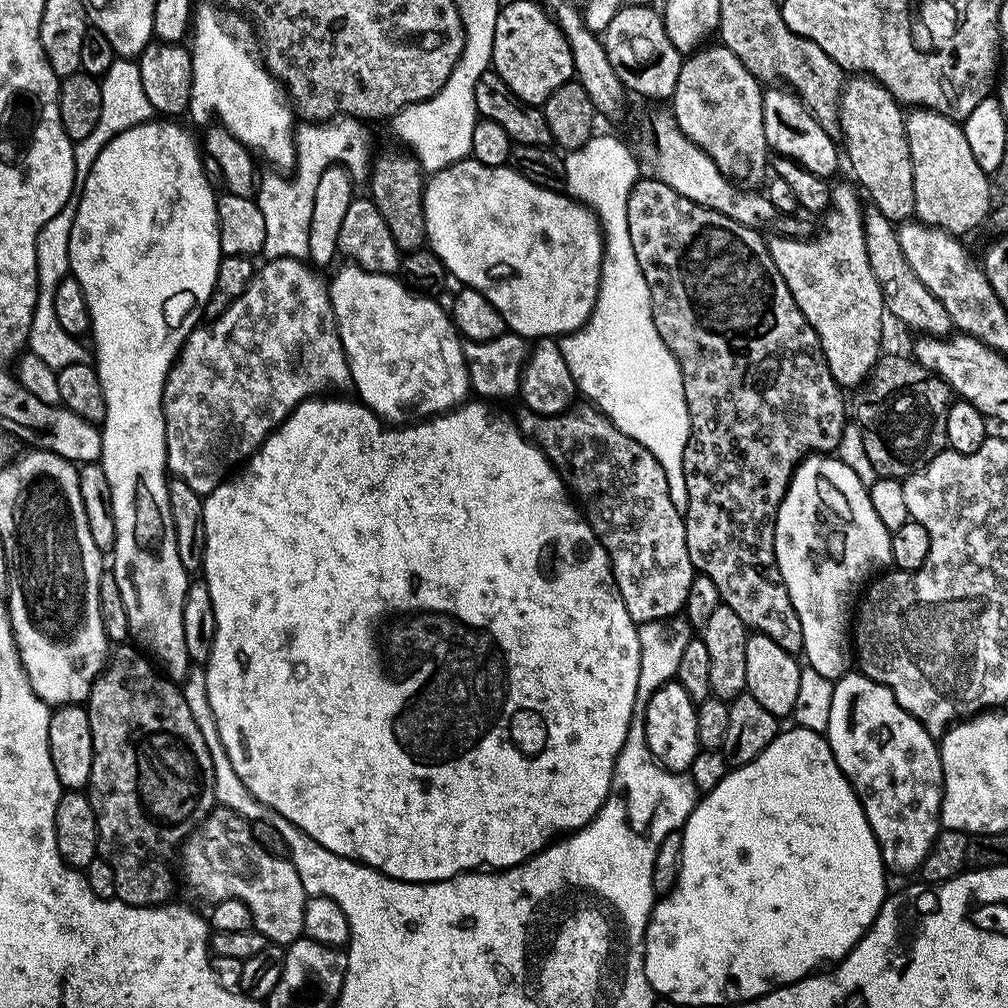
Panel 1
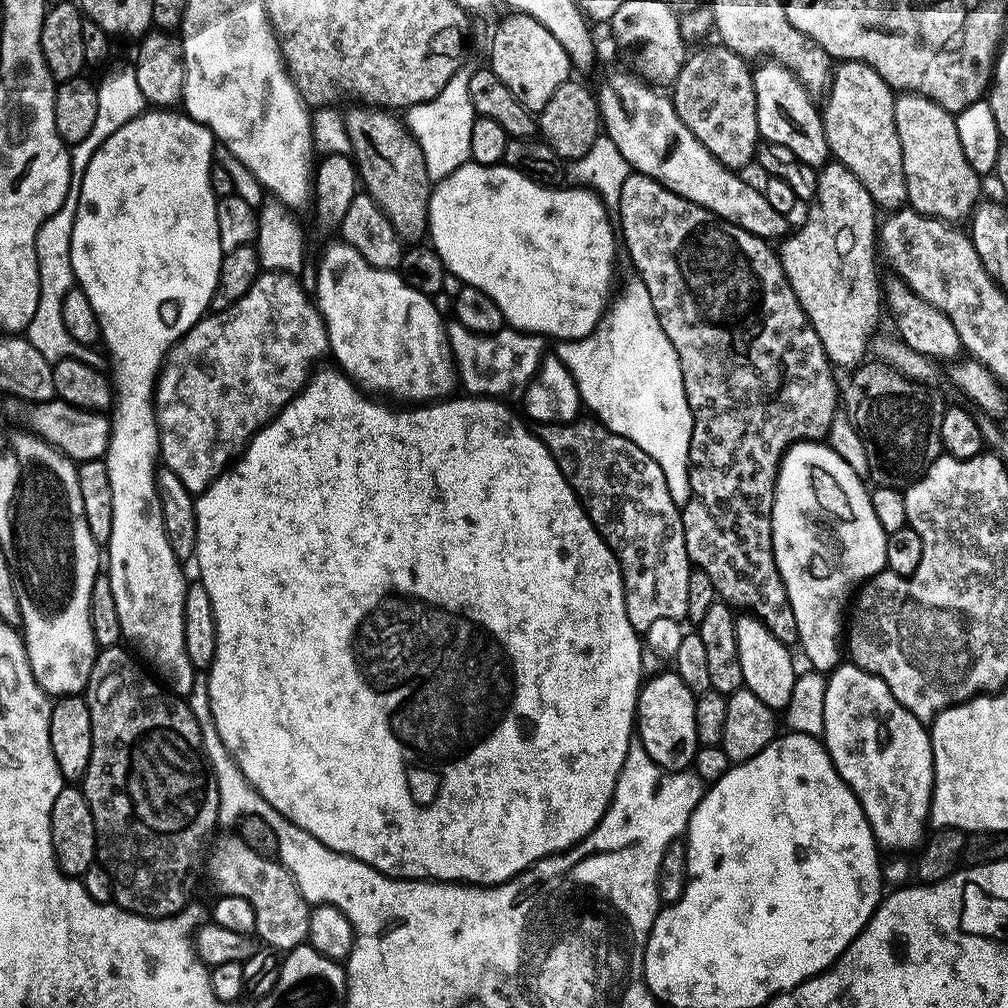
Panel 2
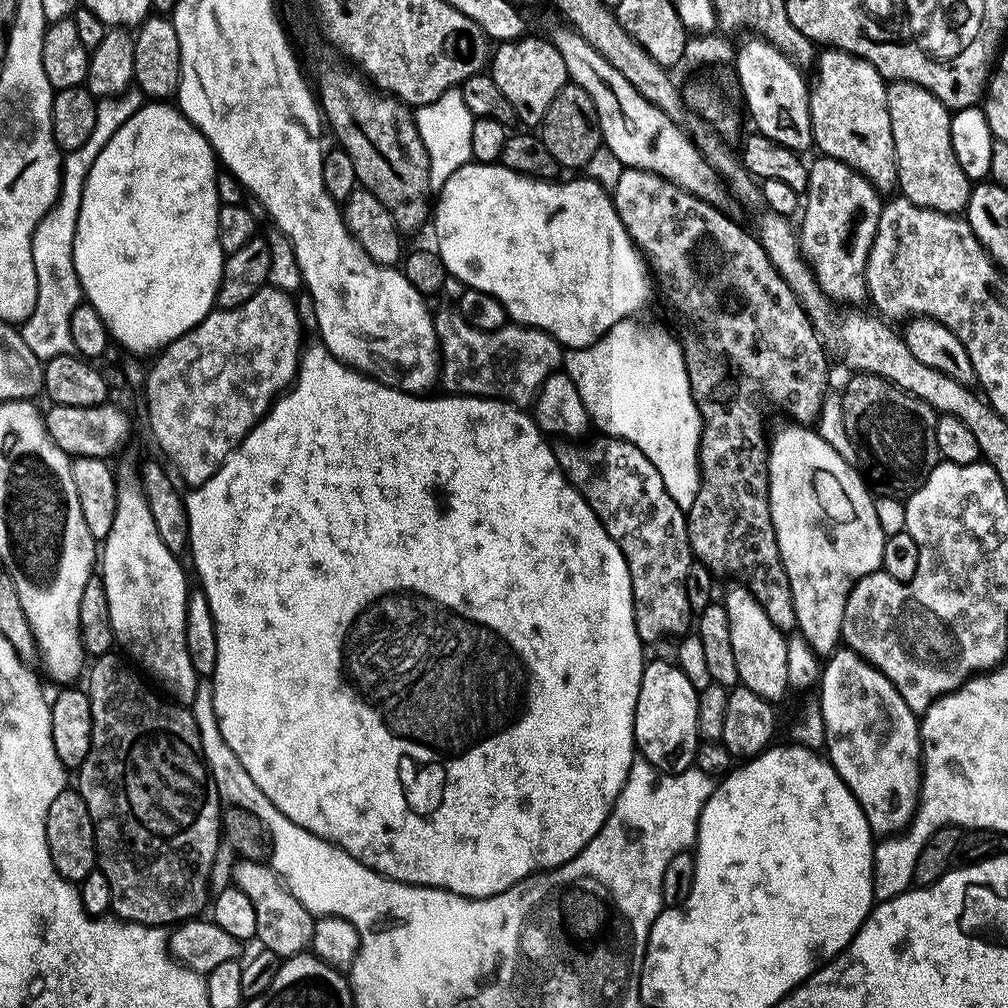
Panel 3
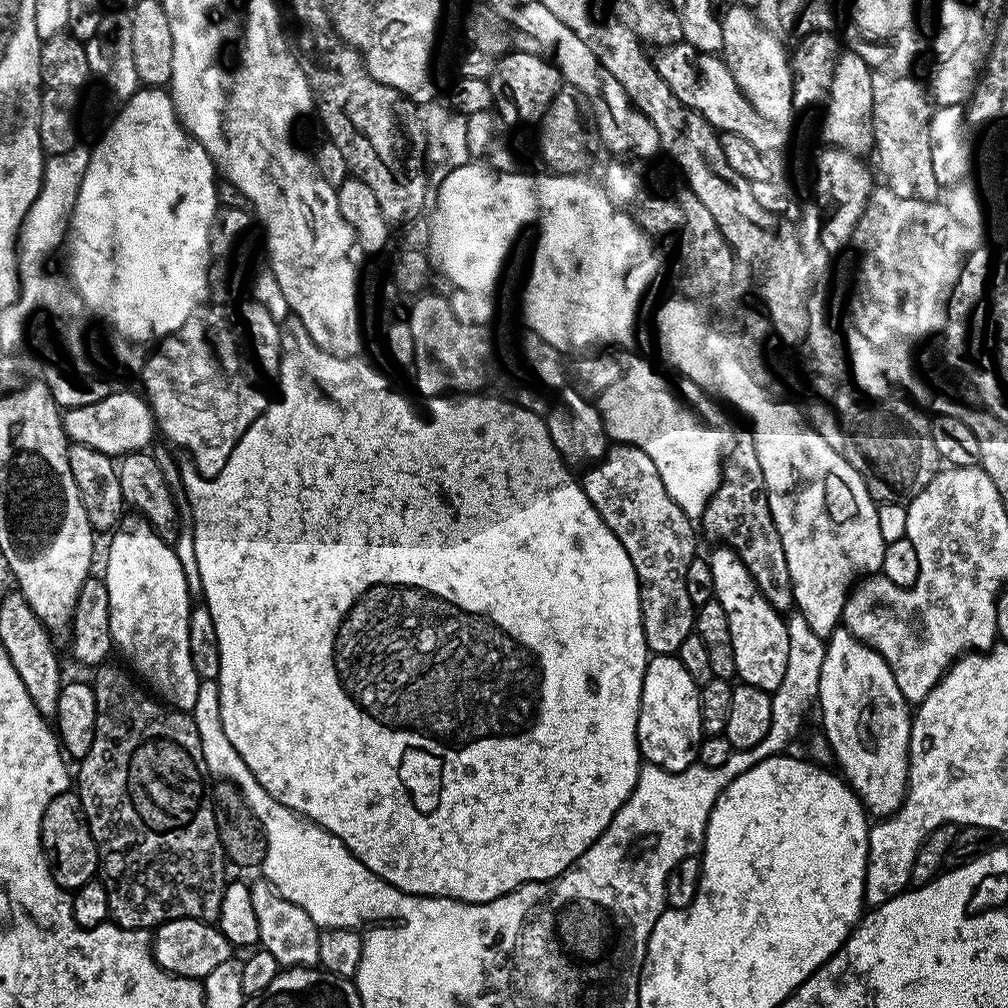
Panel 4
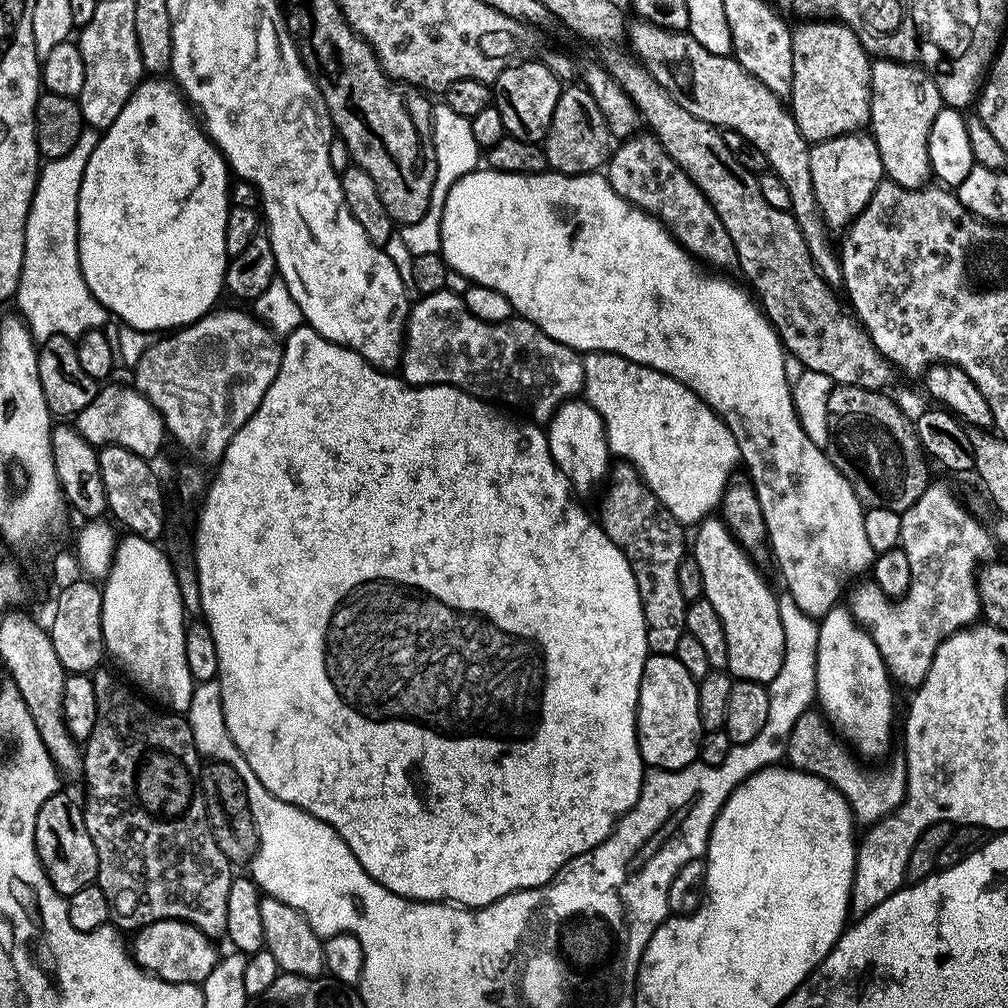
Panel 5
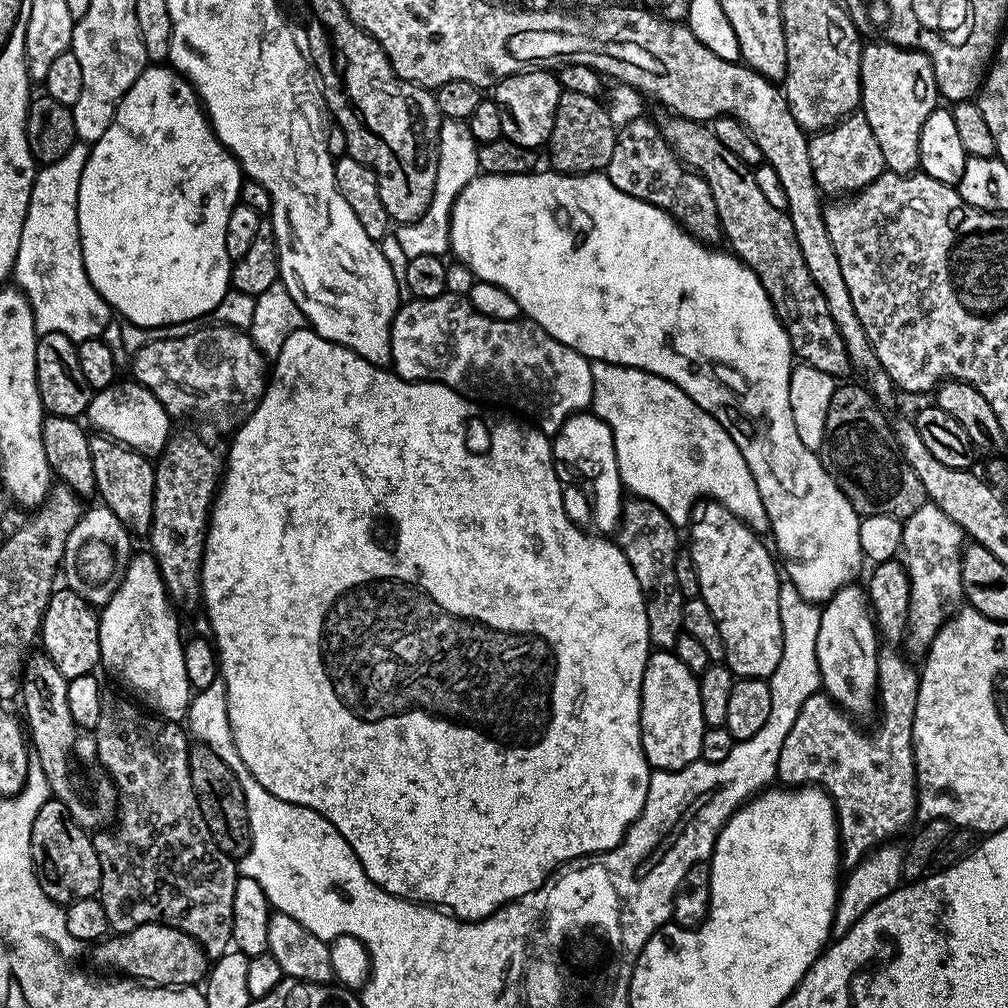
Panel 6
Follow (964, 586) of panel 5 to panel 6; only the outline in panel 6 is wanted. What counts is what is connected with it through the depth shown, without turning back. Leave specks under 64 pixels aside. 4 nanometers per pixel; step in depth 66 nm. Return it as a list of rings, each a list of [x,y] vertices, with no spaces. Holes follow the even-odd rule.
[[[925,502],[903,521],[902,552],[904,548],[905,554],[908,555],[907,563],[910,565],[912,577],[906,633],[909,653],[927,653],[932,639],[940,633],[944,621],[949,619],[953,609],[964,600],[960,558],[964,555],[965,547],[964,531],[934,503]]]

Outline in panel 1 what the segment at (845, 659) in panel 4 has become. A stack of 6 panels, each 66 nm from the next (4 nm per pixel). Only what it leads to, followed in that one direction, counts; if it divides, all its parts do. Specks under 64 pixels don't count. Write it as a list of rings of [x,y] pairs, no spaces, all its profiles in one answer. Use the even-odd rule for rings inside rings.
[[[849,670],[834,683],[830,722],[826,739],[842,774],[852,784],[864,806],[870,830],[880,847],[884,867],[889,873],[912,872],[930,854],[930,846],[942,830],[940,807],[944,793],[944,775],[937,741],[902,706],[886,686],[874,682],[859,670]]]

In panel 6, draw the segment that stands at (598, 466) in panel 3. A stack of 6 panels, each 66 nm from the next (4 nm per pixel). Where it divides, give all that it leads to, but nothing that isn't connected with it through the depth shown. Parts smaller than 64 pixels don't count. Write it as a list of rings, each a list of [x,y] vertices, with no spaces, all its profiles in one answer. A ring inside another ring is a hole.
[[[632,498],[625,503],[624,512],[620,516],[618,543],[640,583],[648,619],[648,642],[656,650],[675,649],[676,640],[684,627],[684,601],[686,598],[678,590],[678,582],[674,578],[674,562],[682,548],[680,536],[676,532],[679,532],[677,525],[672,524],[670,518],[666,518],[666,514],[662,514],[662,510],[658,510],[658,506],[654,506],[649,500]]]

